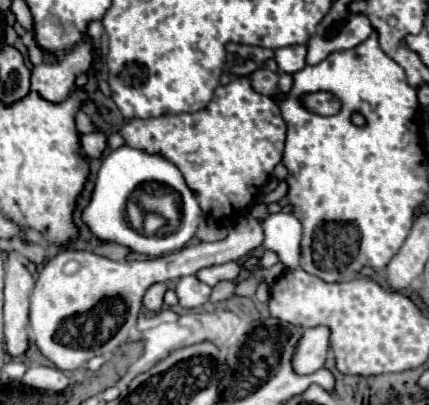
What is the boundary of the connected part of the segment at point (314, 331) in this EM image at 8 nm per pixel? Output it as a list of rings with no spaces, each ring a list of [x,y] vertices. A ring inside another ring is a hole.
[[[316,326],[304,330],[304,336],[296,344],[292,356],[292,368],[296,374],[312,374],[324,366],[328,352],[328,328]]]

